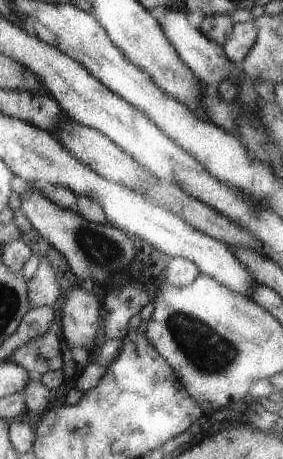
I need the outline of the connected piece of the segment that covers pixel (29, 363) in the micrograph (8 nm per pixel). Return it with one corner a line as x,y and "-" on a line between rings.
48,329
45,334
35,336
23,346
15,348
5,362
17,364
32,378
39,378
45,372
62,368
57,331

